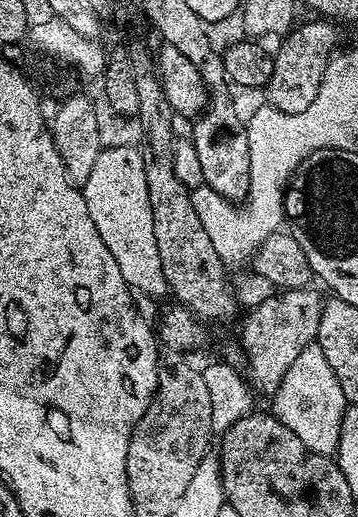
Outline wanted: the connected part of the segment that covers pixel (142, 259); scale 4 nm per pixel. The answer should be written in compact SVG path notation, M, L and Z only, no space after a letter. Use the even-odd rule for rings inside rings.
M131 146L104 147L84 185L81 187L89 216L106 248L117 261L128 286L136 293L164 296L168 293L163 265L157 252L151 209L148 204L148 181L145 180L146 159Z

